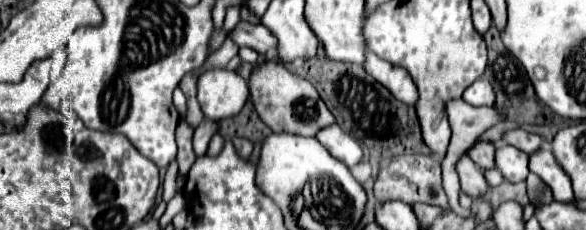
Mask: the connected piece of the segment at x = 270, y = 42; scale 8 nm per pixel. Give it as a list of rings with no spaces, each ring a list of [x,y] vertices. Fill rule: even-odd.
[[[239,22],[237,28],[231,32],[235,44],[239,46],[249,46],[253,48],[257,54],[271,54],[277,50],[277,38],[273,32],[269,32],[269,28],[265,28],[263,24],[253,26],[247,22]]]

